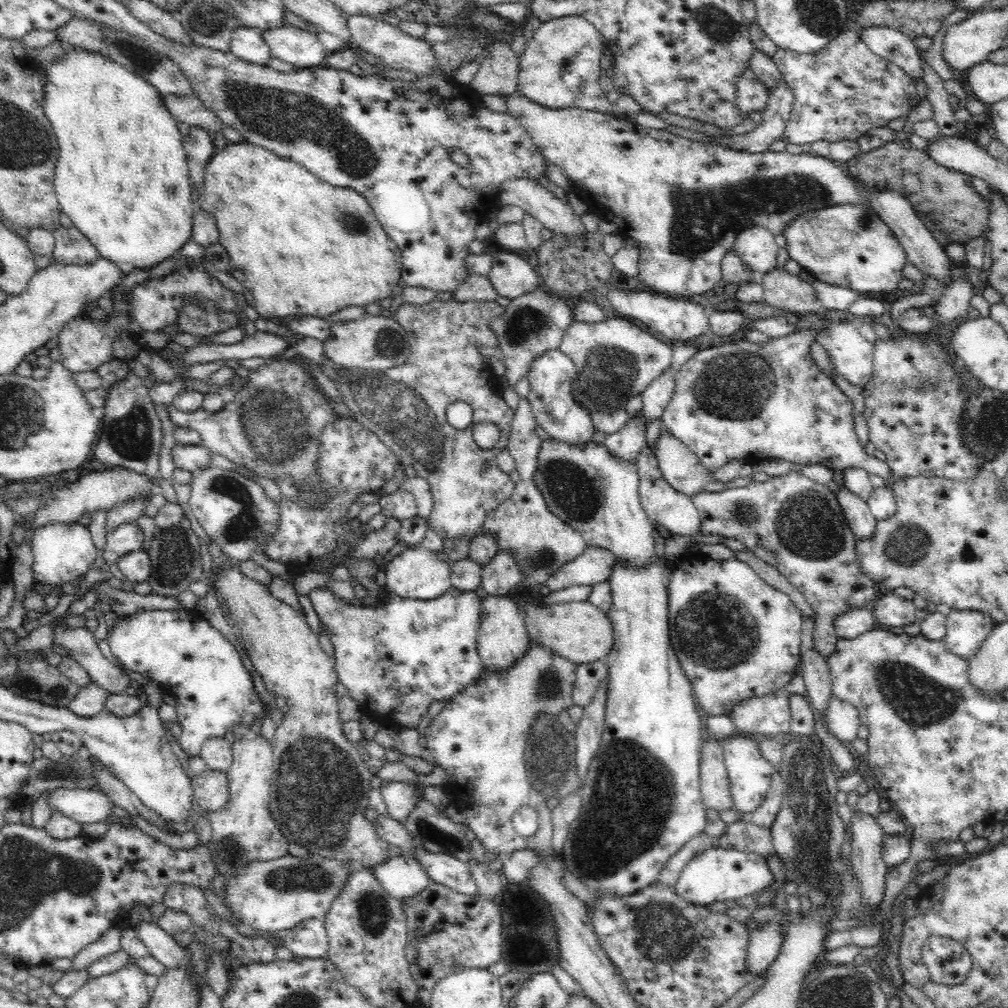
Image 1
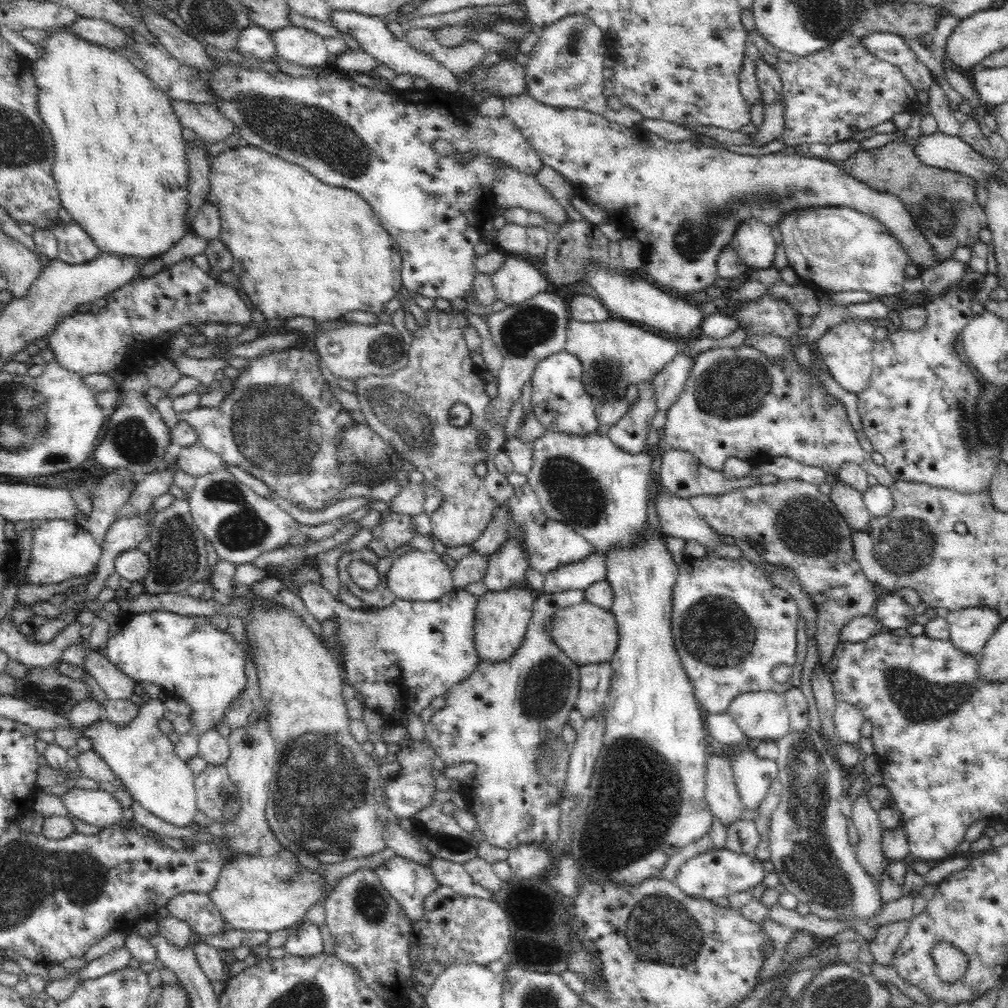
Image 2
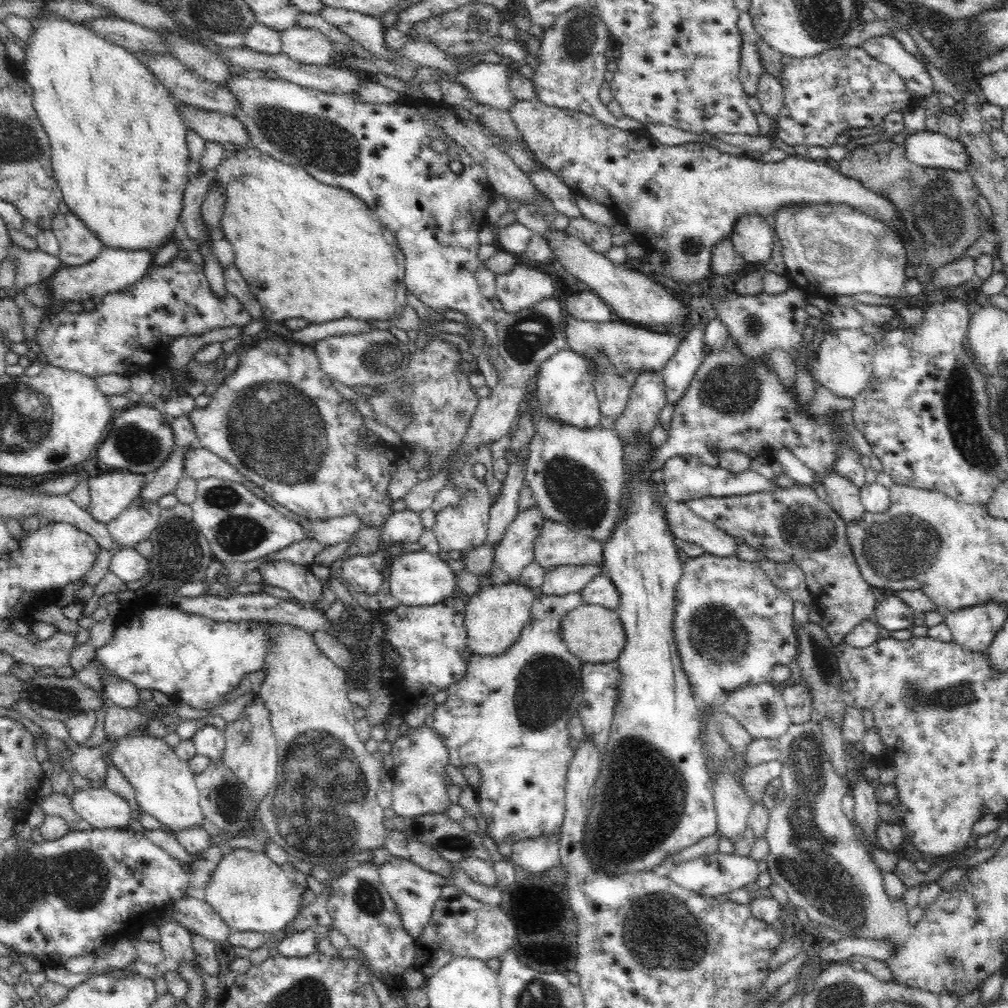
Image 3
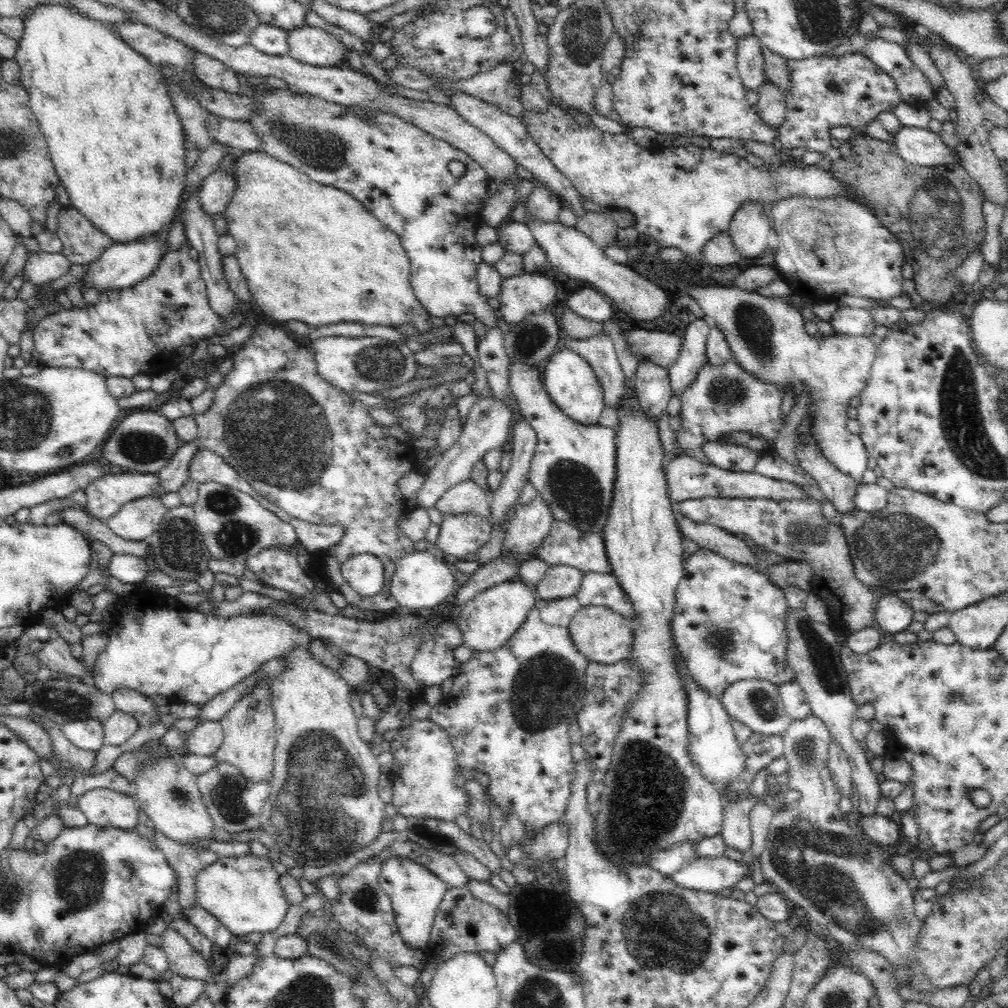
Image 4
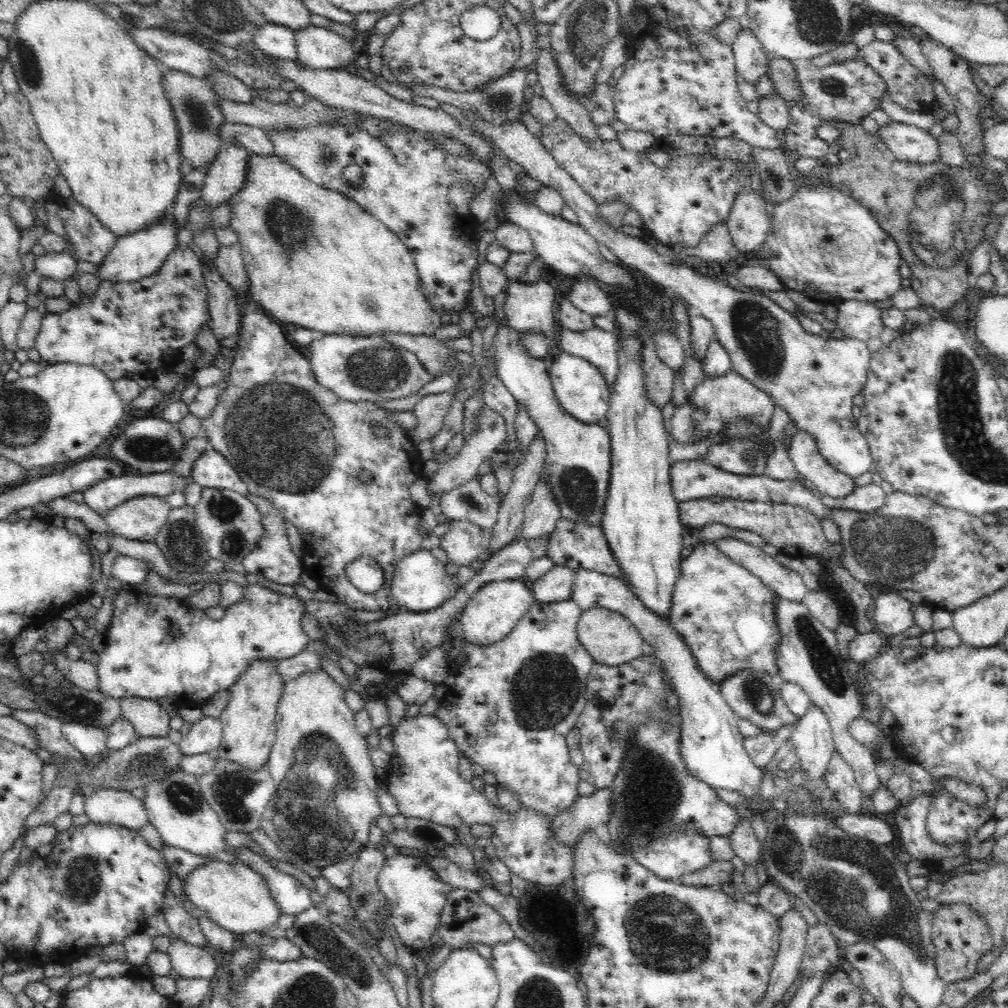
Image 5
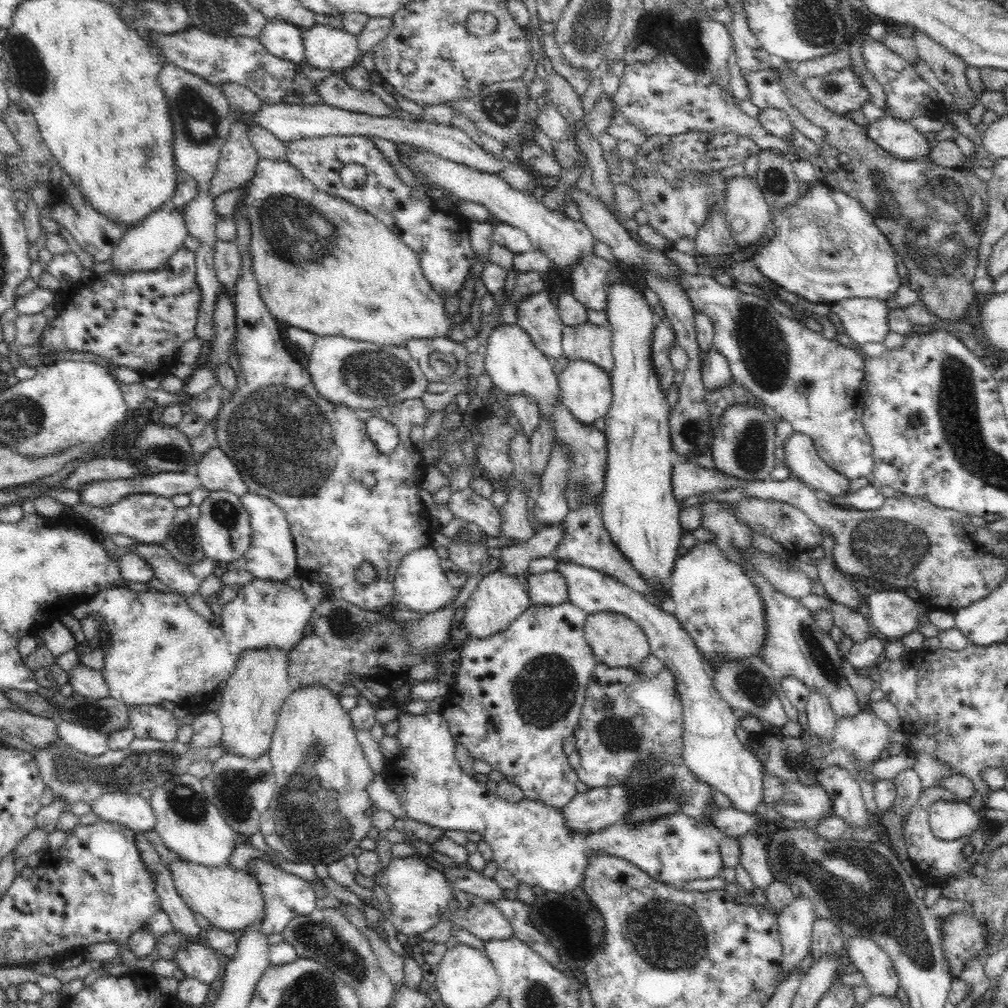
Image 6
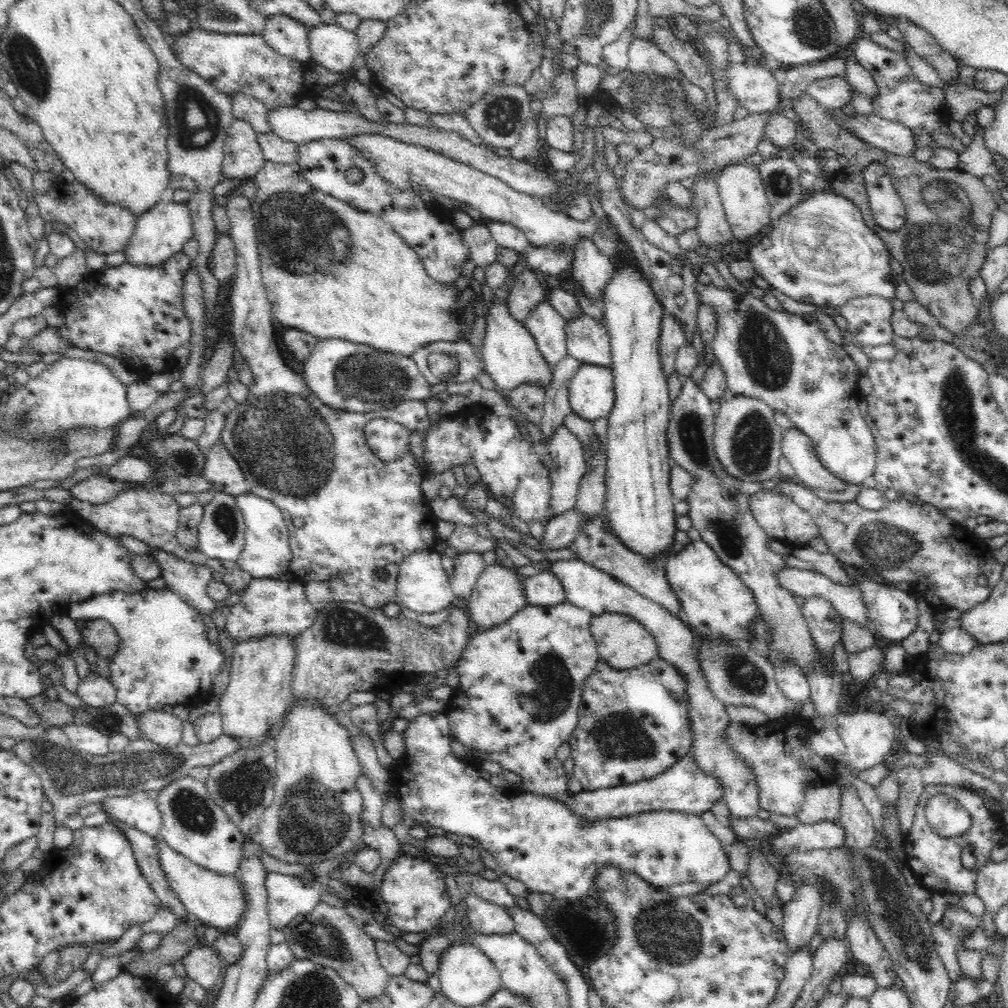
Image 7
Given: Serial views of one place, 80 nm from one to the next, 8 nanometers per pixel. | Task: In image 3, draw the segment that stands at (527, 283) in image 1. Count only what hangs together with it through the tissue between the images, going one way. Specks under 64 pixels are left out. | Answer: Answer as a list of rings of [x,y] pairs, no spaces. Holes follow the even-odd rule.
[[[526,262],[516,263],[507,273],[496,275],[496,296],[502,303],[502,313],[516,314],[537,302],[554,296],[555,281],[547,272]]]

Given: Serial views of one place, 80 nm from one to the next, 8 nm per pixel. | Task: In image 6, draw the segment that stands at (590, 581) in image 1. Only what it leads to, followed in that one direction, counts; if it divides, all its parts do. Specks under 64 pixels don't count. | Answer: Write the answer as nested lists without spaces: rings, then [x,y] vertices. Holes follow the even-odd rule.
[[[557,570],[530,574],[524,578],[524,586],[531,605],[554,606],[569,601],[567,583]]]

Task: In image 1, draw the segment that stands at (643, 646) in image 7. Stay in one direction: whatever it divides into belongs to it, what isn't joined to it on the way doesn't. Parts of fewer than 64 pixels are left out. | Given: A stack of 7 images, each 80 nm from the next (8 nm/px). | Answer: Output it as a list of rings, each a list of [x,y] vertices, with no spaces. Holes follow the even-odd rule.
[[[538,602],[528,604],[526,628],[529,638],[542,646],[566,658],[575,666],[604,660],[614,644],[612,621],[606,612],[596,608],[590,602],[572,604],[554,604],[543,607]]]

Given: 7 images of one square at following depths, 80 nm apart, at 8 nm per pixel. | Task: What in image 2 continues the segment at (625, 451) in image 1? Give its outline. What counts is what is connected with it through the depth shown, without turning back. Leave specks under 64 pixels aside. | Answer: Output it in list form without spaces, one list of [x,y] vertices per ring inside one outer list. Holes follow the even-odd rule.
[[[652,379],[640,382],[637,387],[637,397],[629,404],[628,412],[607,432],[618,448],[634,455],[649,448],[646,439],[653,429],[652,418],[658,411]]]

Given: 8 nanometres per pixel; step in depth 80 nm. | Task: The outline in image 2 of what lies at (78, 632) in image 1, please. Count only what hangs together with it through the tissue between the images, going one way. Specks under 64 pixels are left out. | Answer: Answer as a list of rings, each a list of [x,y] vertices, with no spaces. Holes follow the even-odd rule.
[[[94,652],[86,658],[86,668],[103,688],[108,700],[130,701],[134,694],[134,679],[118,671],[102,654]]]

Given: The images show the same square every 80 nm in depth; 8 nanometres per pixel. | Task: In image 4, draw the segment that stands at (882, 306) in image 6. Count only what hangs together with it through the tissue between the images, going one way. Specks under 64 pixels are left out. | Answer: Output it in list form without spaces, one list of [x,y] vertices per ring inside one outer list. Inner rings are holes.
[[[841,305],[831,319],[836,333],[850,336],[870,336],[878,326],[871,312],[861,307]]]

